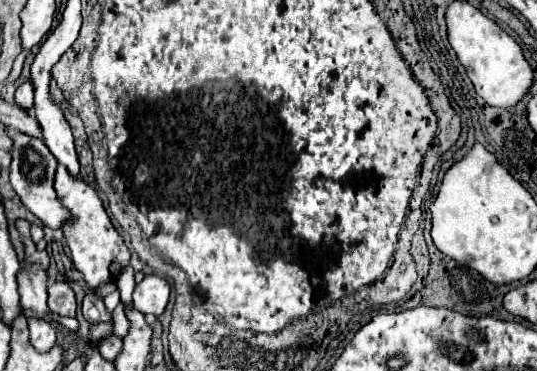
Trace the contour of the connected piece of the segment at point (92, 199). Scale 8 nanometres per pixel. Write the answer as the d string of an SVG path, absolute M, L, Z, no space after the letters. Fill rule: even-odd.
M58 165L54 187L58 189L58 197L62 197L62 205L66 205L70 209L70 213L74 213L74 217L78 217L78 225L70 225L70 229L64 229L68 247L72 251L74 267L84 275L84 281L92 289L102 283L112 283L116 279L116 275L120 273L120 267L130 261L130 251L128 251L122 235L114 229L100 195L86 181L70 175L64 165Z

